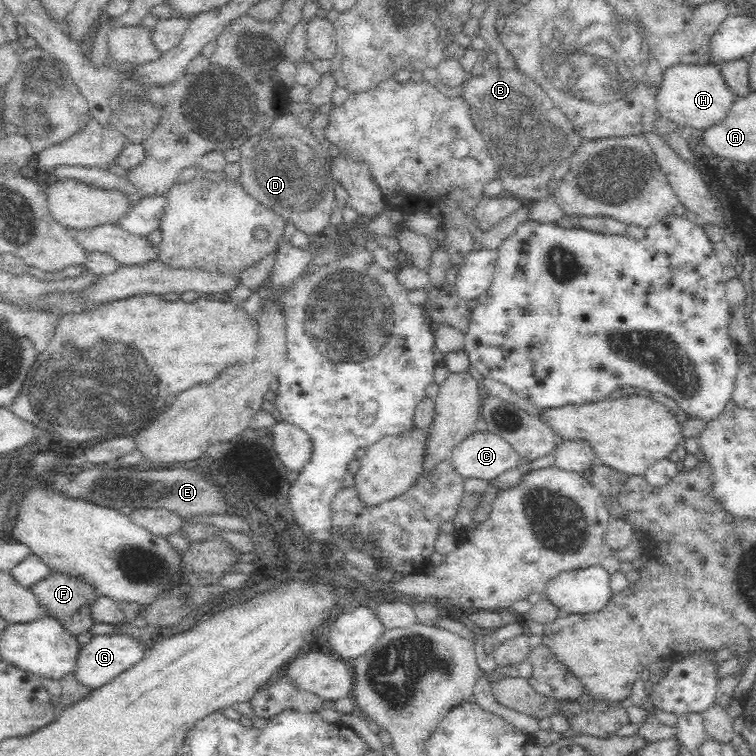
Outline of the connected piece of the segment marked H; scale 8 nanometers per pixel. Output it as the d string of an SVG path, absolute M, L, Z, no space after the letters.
M678 64L666 68L660 76L656 94L656 108L660 115L674 122L680 129L692 127L705 130L722 120L736 96L728 89L720 74L719 66L702 64Z

